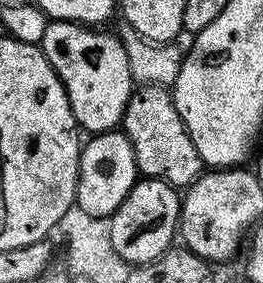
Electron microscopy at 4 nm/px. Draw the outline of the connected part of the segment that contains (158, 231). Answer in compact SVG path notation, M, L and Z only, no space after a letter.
M139 177L118 210L108 218L111 226L111 248L130 266L148 264L175 245L181 217L182 198L179 187L159 178Z

